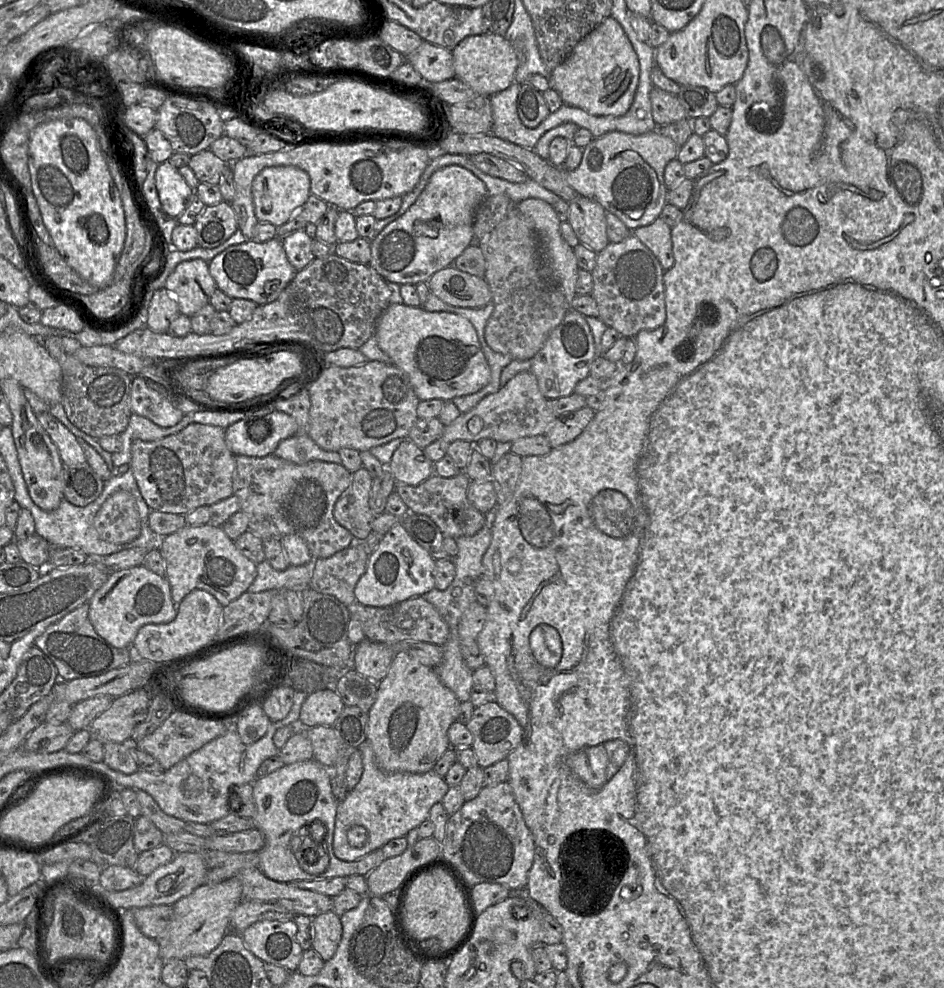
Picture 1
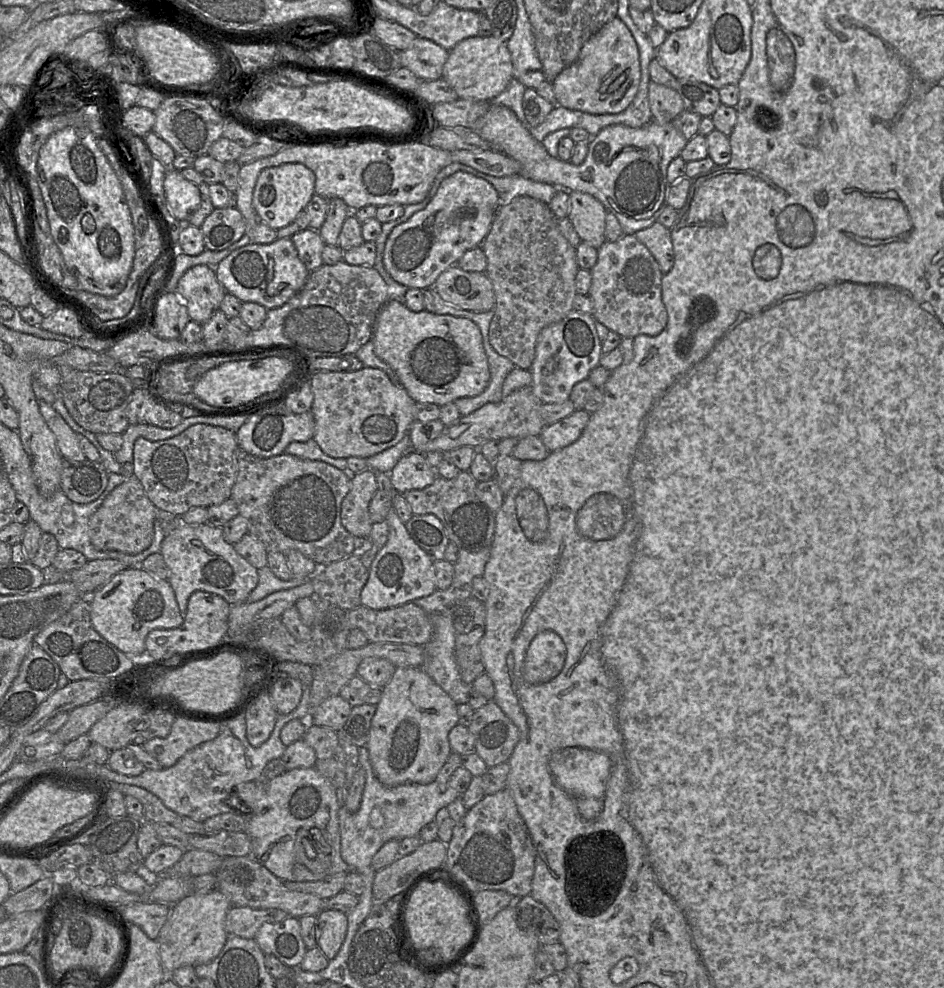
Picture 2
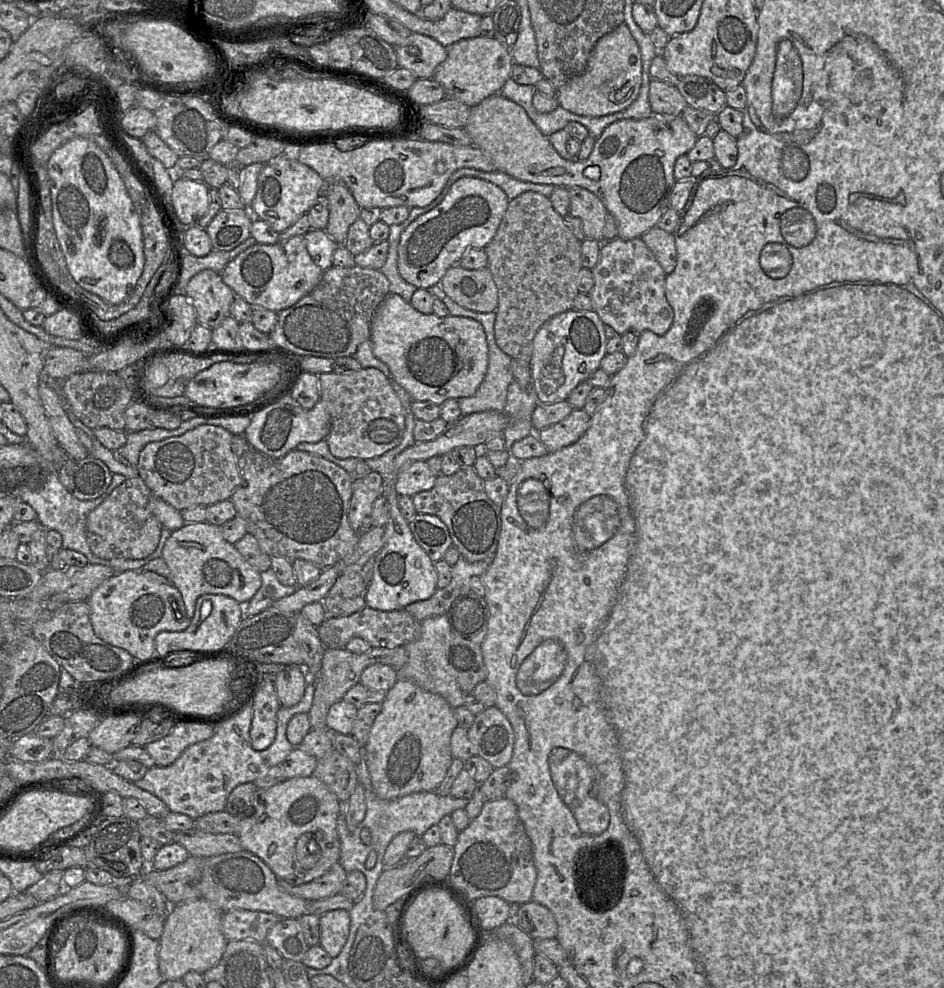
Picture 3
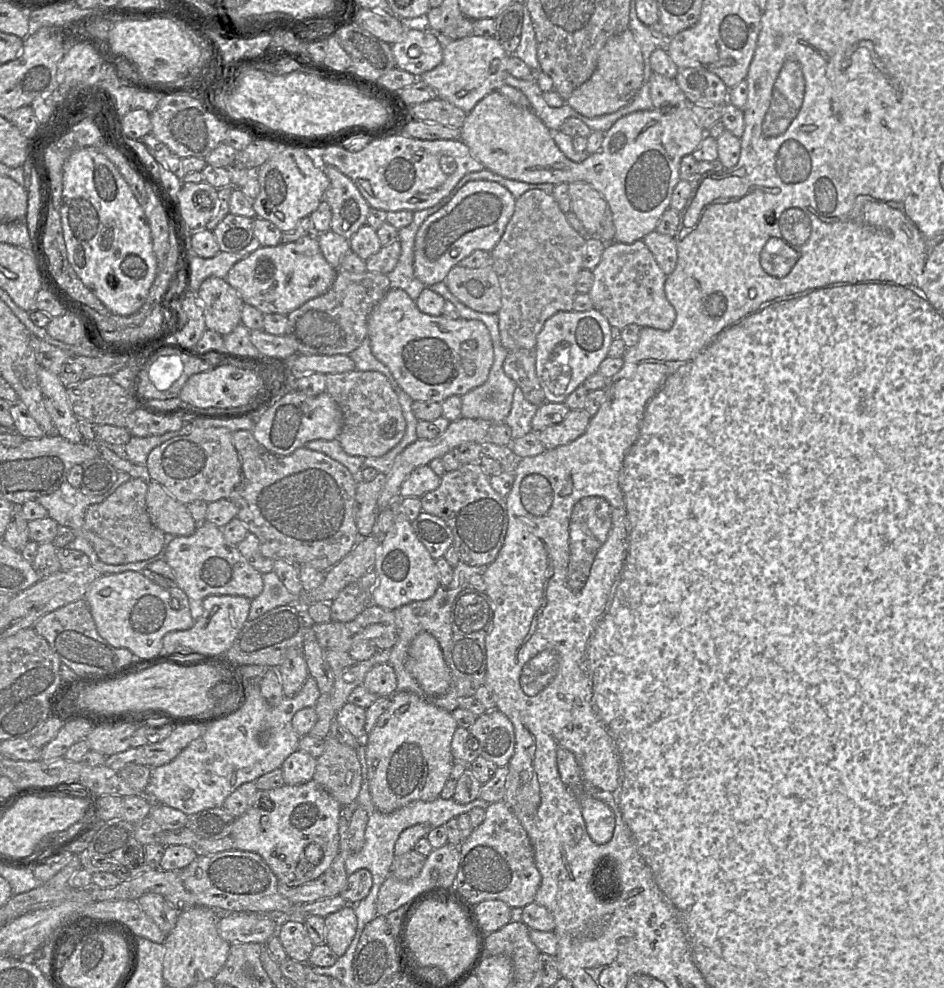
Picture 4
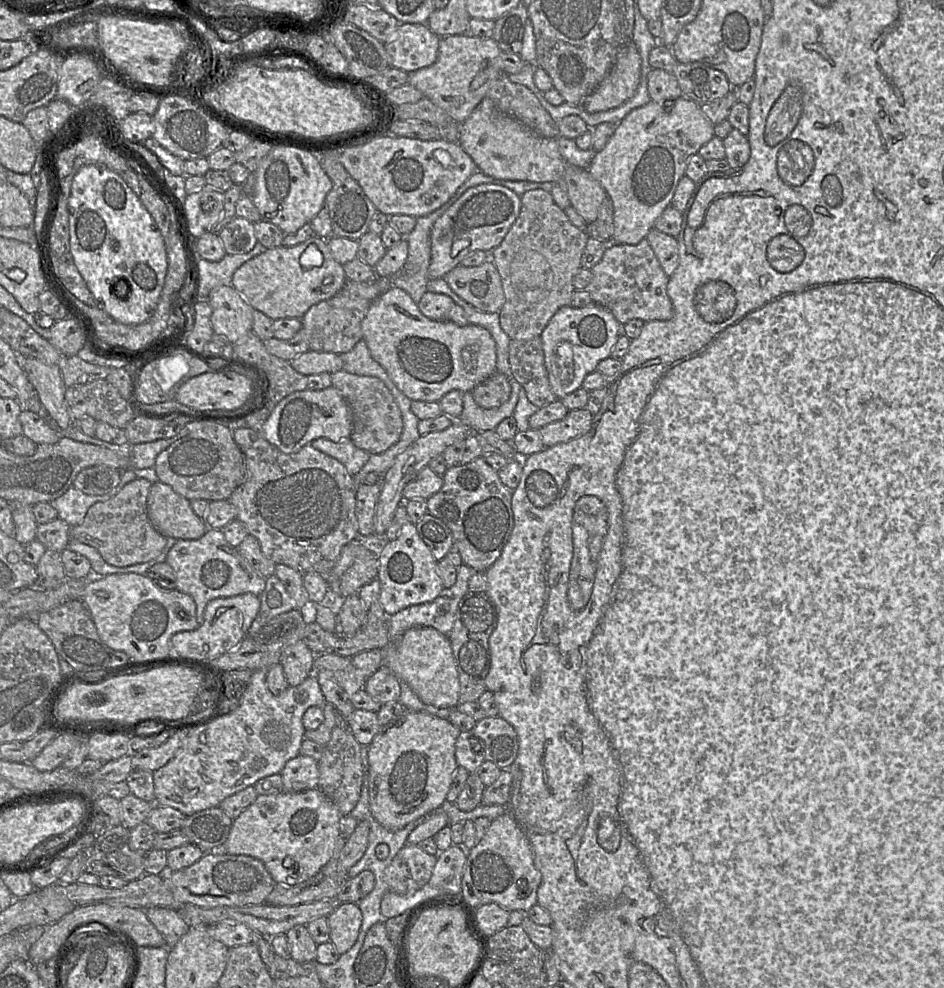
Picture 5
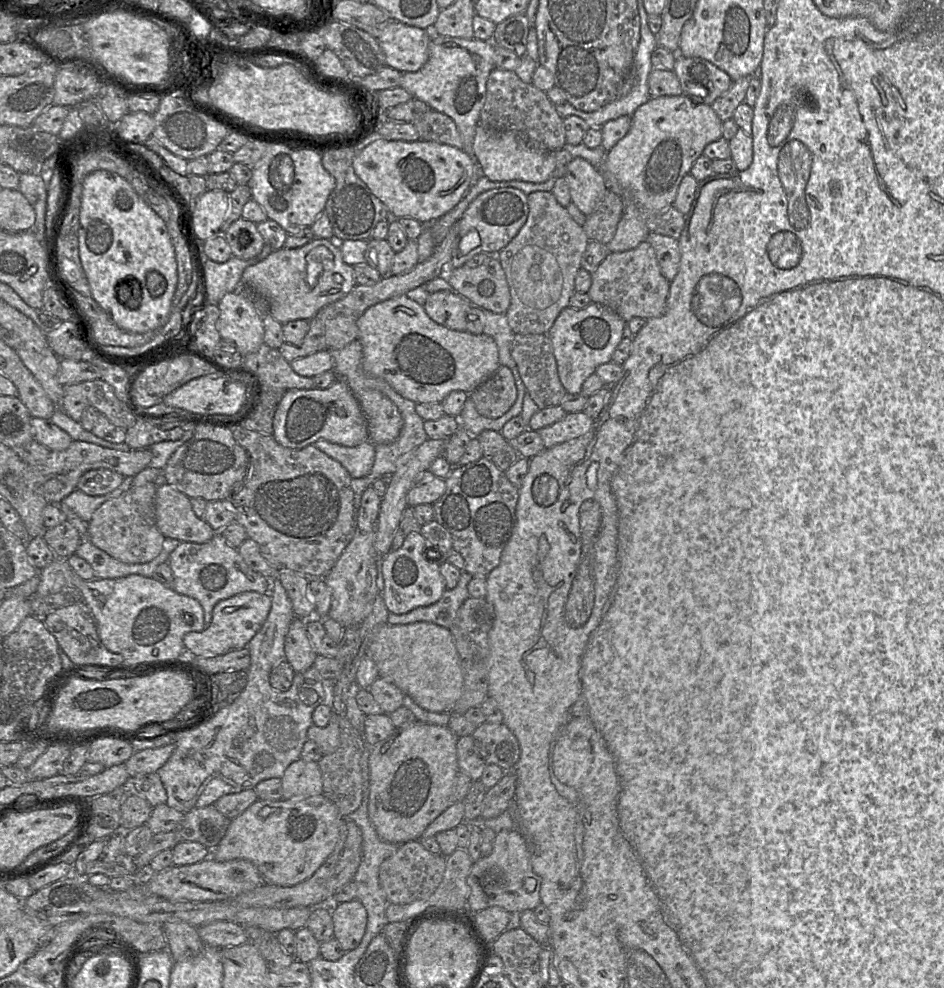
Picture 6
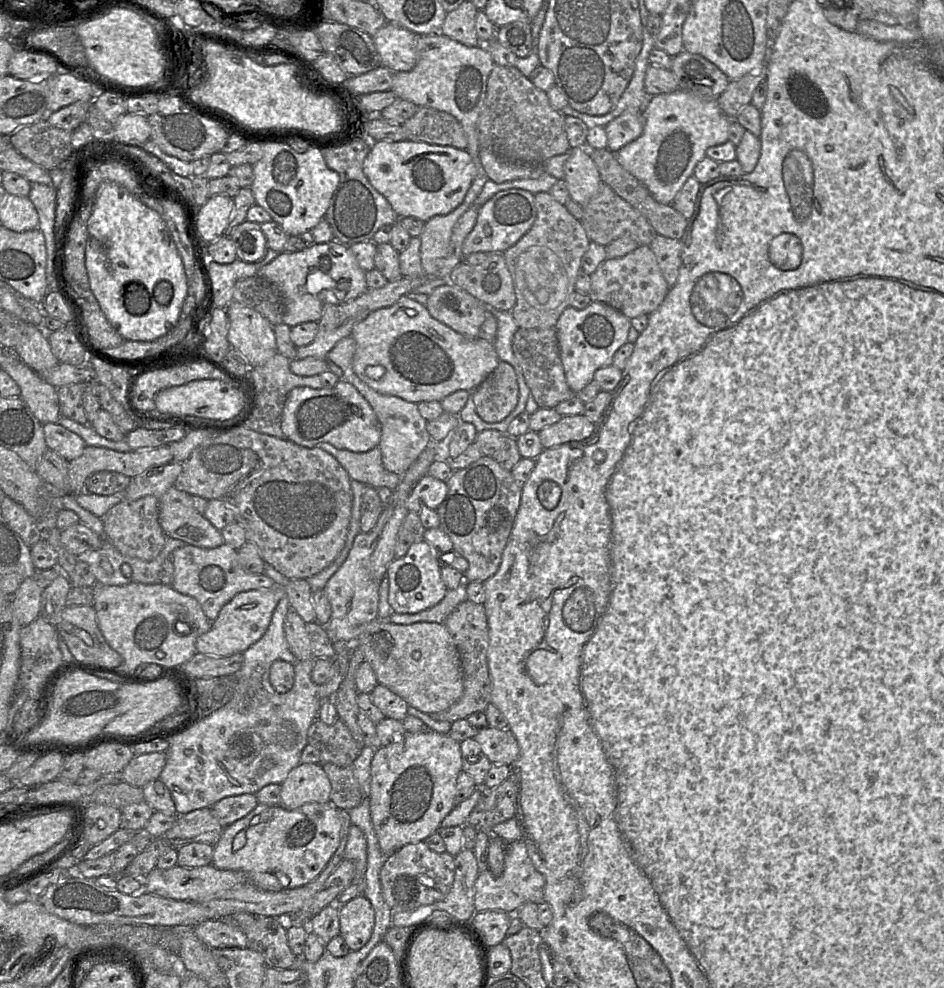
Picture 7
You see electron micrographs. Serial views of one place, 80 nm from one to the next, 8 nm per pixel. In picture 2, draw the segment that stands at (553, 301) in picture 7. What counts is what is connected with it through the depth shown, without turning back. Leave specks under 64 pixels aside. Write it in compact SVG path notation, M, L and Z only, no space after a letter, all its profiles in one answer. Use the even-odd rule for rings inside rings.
M530 196L515 197L495 212L490 230L481 244L487 259L486 275L495 294L494 316L489 327L489 342L494 350L511 360L515 367L530 369L541 330L563 319L573 309L575 278L579 270L576 248L561 234L558 220L548 204Z

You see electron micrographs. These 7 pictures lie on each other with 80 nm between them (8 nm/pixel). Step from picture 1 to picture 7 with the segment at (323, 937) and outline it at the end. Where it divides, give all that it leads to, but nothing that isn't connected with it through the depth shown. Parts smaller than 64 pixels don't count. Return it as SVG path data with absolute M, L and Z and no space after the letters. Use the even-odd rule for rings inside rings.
M362 894L339 907L340 935L351 951L357 951L369 941L375 911L371 902Z

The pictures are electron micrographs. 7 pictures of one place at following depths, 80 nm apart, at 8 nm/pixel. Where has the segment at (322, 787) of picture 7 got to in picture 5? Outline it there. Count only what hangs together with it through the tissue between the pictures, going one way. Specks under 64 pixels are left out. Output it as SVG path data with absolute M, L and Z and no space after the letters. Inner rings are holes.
M299 754L285 764L281 775L285 792L296 793L318 788L318 761Z

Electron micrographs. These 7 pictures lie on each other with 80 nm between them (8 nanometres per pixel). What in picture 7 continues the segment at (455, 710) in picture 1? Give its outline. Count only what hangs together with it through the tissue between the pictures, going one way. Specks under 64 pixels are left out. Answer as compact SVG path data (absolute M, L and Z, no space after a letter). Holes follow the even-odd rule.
M430 730L406 732L404 738L375 751L371 762L370 814L381 851L390 856L401 847L424 841L437 832L442 820L455 807L456 779L462 771L460 742L449 734Z

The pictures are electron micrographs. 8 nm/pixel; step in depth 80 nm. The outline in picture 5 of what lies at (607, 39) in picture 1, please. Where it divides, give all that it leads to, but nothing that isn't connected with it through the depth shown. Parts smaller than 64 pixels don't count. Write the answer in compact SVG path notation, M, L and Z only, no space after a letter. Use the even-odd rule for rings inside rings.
M631 40L620 47L607 76L579 106L588 113L621 106L635 94L640 83L640 75L641 56Z

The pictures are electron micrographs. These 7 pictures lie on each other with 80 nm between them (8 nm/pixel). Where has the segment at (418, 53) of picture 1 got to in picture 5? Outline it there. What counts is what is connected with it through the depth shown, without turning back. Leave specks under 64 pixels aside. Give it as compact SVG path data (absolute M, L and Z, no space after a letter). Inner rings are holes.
M400 23L384 42L390 66L413 72L432 65L438 56L440 37L426 23Z

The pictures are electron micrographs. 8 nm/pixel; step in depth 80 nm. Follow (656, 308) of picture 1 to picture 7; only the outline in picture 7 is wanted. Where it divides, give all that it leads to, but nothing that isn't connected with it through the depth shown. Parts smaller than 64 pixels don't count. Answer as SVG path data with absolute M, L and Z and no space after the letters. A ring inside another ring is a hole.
M648 245L639 246L623 257L606 259L590 274L590 279L590 300L607 304L630 319L655 311L670 289Z

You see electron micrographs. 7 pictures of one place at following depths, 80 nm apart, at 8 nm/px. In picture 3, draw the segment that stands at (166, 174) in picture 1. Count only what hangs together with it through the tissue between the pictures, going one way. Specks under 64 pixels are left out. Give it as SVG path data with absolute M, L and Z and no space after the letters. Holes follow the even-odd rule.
M180 176L175 177L171 192L171 204L179 222L184 226L195 226L209 207L210 188Z

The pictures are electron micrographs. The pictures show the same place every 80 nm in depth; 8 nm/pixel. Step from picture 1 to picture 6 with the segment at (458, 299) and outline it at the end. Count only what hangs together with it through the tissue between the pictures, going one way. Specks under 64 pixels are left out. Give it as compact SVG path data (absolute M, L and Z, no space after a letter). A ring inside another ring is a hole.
M490 256L482 265L470 268L465 264L461 267L450 269L441 274L453 289L474 306L491 311L493 313L505 314L511 302L510 288L506 275L497 256Z

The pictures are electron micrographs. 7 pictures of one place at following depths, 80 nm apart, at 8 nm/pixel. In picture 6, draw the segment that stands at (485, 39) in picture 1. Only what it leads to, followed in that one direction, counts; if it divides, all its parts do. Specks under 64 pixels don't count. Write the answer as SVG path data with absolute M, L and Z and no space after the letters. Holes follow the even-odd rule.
M434 26L426 28L430 31L429 57L427 62L416 72L401 72L400 87L409 92L432 109L449 116L456 124L462 139L462 150L470 157L474 165L473 183L483 177L483 171L473 150L475 129L479 123L479 115L485 101L486 81L490 72L495 68L495 48L490 41L476 38L465 39L452 36L443 36L435 32Z

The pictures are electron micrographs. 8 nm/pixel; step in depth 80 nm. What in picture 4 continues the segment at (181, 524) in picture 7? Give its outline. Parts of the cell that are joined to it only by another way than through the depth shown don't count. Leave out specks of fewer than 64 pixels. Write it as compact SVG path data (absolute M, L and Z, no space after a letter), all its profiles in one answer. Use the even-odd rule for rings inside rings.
M148 482L146 503L153 525L162 532L174 536L189 536L195 532L198 523L191 516L187 504L175 499L158 482Z

